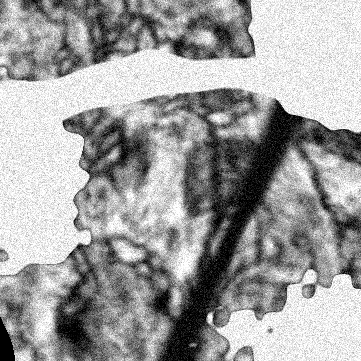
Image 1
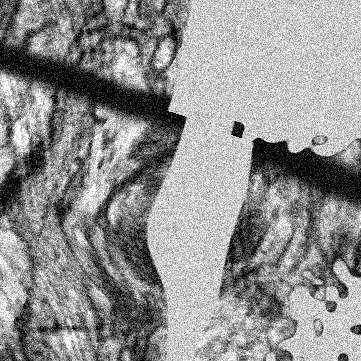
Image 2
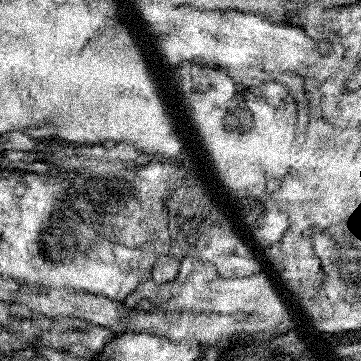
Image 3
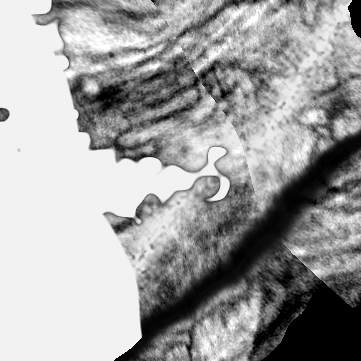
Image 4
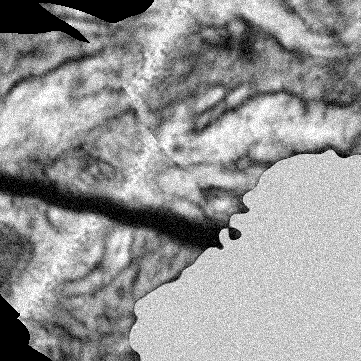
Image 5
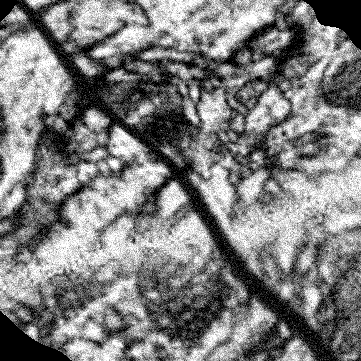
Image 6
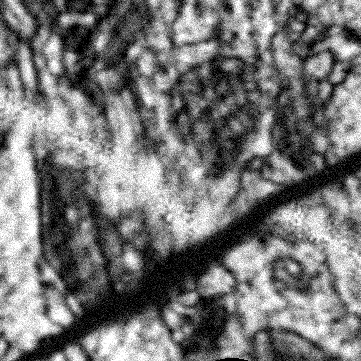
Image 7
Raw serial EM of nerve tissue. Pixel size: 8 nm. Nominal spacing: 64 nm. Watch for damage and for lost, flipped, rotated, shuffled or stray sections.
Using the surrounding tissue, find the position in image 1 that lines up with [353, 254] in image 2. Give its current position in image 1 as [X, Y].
[325, 209]

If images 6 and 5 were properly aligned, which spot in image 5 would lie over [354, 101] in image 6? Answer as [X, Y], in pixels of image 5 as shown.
[13, 266]

